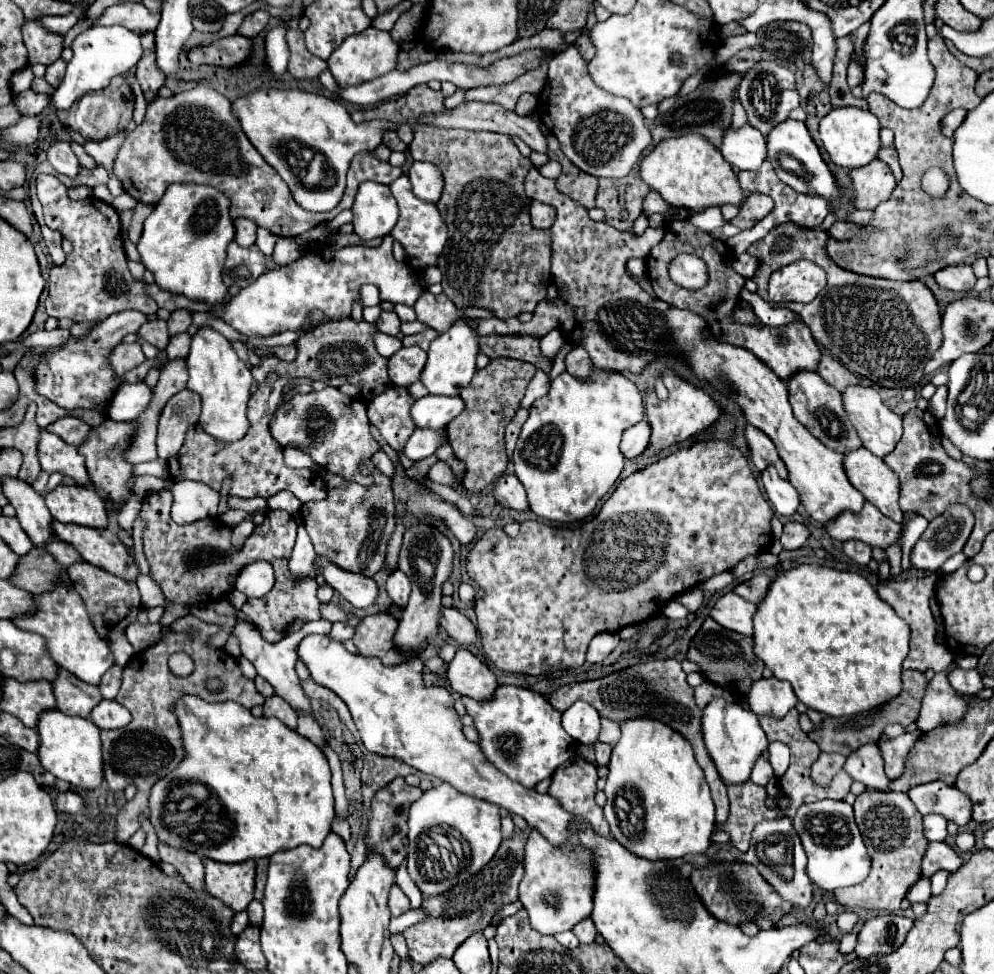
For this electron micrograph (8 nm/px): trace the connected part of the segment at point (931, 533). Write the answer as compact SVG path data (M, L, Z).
M961 503L951 505L951 507L947 507L945 513L951 513L951 515L937 515L937 517L929 523L929 527L927 527L925 533L919 537L917 545L915 545L913 551L911 551L911 563L913 563L915 569L919 569L919 571L937 571L951 555L959 553L959 551L965 547L965 543L967 543L967 539L969 539L969 535L971 535L971 529L973 529L973 525L975 525L975 517L973 517L971 509L969 509L967 505L961 505Z

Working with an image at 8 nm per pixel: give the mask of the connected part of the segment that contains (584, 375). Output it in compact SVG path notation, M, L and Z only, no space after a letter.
M577 347L573 349L567 359L567 373L577 377L577 379L589 379L591 377L591 371L593 371L593 363L591 363L591 357L587 355L587 351L583 347Z

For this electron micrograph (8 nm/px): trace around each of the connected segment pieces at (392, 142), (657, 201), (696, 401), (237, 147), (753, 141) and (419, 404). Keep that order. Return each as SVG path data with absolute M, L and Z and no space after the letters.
M389 131L387 132L387 138L383 138L383 143L388 145L392 151L401 151L405 153L409 147L401 141L396 132Z
M649 191L647 197L645 197L645 201L643 201L643 213L647 217L651 217L653 213L661 213L663 215L667 211L669 211L669 205L661 199L661 195L655 193L655 191Z
M665 369L663 383L669 391L667 399L661 401L655 395L655 391L651 391L651 389L645 391L645 395L643 395L645 415L647 415L647 421L651 425L651 443L649 443L649 449L641 457L653 457L663 447L671 447L675 443L681 443L681 441L693 437L695 433L707 429L711 423L715 423L721 417L721 407L711 399L711 395L707 391L695 387L693 383L685 383L675 371Z
M199 85L195 89L191 89L189 93L179 93L171 99L163 99L157 97L153 103L147 105L147 115L143 119L143 123L127 135L127 139L121 145L121 151L115 159L115 167L113 167L115 175L121 179L123 189L135 197L141 203L153 205L159 203L159 199L163 197L165 189L171 183L201 183L201 185L211 185L219 191L223 191L225 195L229 195L231 199L231 217L247 217L253 219L259 227L271 231L277 237L297 237L313 227L317 227L319 223L331 221L335 219L343 209L351 209L353 201L355 201L355 193L359 189L359 185L363 181L375 181L375 183L383 183L389 185L391 181L395 181L397 177L403 175L401 167L393 167L387 161L377 159L373 153L363 151L359 155L353 157L349 173L347 173L347 189L345 195L341 199L341 203L329 211L329 213L311 213L305 211L303 207L299 207L287 187L287 183L279 177L279 173L255 151L255 147L249 143L249 139L245 137L245 133L239 127L239 121L233 117L231 113L231 103L219 95L217 91Z
M749 123L739 129L727 127L727 131L723 131L721 153L735 169L755 171L767 157L767 143L763 133L755 131Z
M425 395L415 401L411 415L417 427L441 429L451 419L455 419L465 409L461 397L445 397L445 395Z

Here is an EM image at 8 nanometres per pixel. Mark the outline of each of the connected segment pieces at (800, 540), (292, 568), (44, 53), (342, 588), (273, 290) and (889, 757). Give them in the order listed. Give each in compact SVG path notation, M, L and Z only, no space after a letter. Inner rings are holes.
M789 521L783 525L783 535L779 537L779 541L781 541L783 549L793 551L793 549L799 549L807 541L807 537L809 537L809 529L803 523Z
M299 525L299 529L297 529L297 543L295 543L293 555L289 559L289 573L291 573L291 577L301 577L301 579L313 577L315 579L317 575L315 575L313 559L315 559L315 549L311 545L311 539L309 539L305 527Z
M27 21L23 25L23 41L29 51L29 65L51 65L61 57L63 35L47 31L39 21Z
M319 557L317 565L323 573L327 585L331 585L339 595L343 595L353 607L373 605L377 599L377 585L371 577L349 573L331 563L327 557Z
M387 235L379 247L343 247L343 249L337 249L337 251L331 251L329 247L325 247L325 253L323 253L323 249L321 251L309 251L303 259L295 261L293 265L285 265L285 267L279 267L279 269L267 271L253 285L249 285L247 289L241 289L225 305L221 319L245 337L253 337L253 335L271 337L271 335L277 335L277 333L283 333L283 331L297 331L297 329L303 327L305 317L311 309L321 309L327 319L349 317L351 305L359 297L359 287L365 285L365 283L377 285L383 301L413 305L419 297L419 283L417 283L415 275L411 273L411 269L407 265L395 261L391 245L393 245L393 237Z
M911 731L901 737L895 737L891 741L879 743L883 759L885 759L885 773L889 779L897 779L903 773L903 763L907 751L915 745L915 741L921 737L921 731Z

